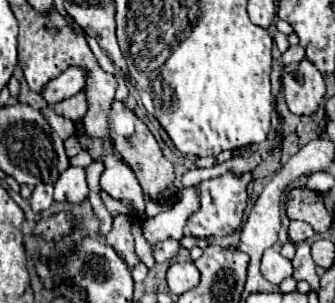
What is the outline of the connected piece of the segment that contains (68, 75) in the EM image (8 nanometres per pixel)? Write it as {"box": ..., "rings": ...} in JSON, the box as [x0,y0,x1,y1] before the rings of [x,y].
{"box":[43,66,87,106],"rings":[[[71,66],[69,70],[65,70],[63,74],[59,74],[55,80],[51,80],[45,90],[43,90],[43,98],[47,100],[49,106],[75,96],[77,92],[81,92],[85,88],[87,82],[87,74],[85,70],[81,70],[79,66]]]}

